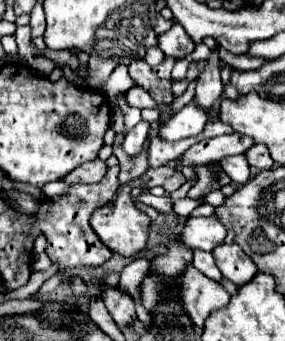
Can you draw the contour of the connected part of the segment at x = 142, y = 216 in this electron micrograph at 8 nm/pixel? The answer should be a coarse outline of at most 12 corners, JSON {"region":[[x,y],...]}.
{"region":[[129,192],[95,210],[91,228],[125,258],[147,246],[151,218]]}

